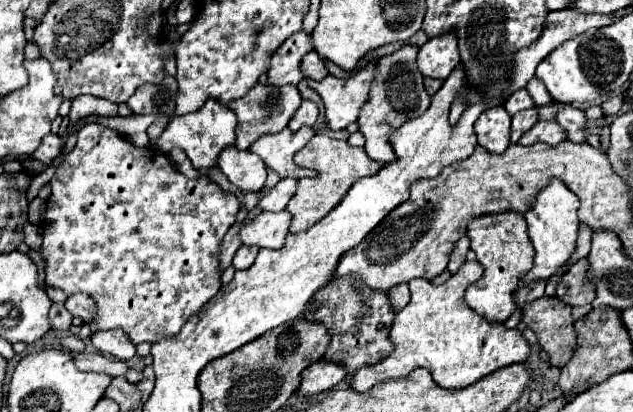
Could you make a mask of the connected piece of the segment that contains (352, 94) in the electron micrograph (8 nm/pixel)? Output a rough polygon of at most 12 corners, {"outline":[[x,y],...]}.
{"outline":[[375,64],[353,78],[307,80],[321,94],[331,130],[357,122]]}

